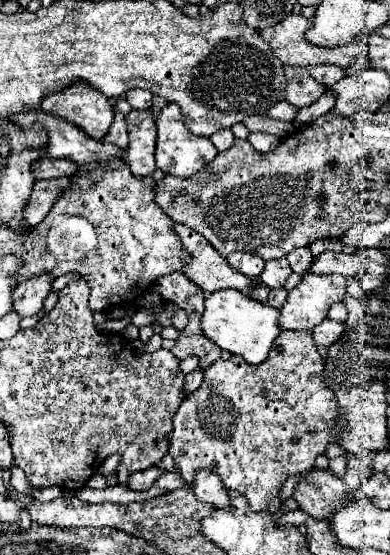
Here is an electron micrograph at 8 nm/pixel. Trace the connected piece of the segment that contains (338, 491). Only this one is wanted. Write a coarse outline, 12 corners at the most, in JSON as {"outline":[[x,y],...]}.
{"outline":[[314,468],[292,498],[324,520],[350,502],[340,476]]}

